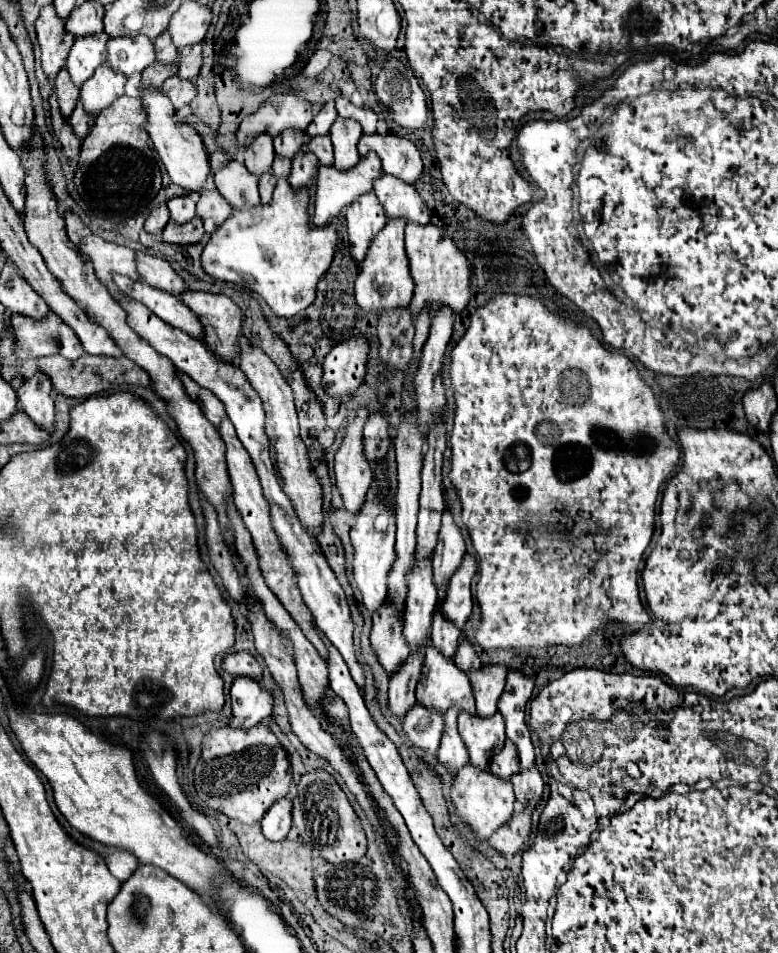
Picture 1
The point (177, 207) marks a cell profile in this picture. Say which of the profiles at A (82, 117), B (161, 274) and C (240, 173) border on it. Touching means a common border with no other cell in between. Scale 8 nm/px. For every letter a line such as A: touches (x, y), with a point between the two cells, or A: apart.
A: apart
B: apart
C: apart

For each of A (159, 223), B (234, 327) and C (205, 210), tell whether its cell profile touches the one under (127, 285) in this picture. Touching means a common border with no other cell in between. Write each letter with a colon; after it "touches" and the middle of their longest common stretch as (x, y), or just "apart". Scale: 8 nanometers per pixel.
A: apart
B: touches (195, 314)
C: apart

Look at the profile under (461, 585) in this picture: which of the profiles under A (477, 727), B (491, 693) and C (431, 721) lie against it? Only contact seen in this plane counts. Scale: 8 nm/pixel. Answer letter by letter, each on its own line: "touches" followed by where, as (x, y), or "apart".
A: apart
B: apart
C: apart

